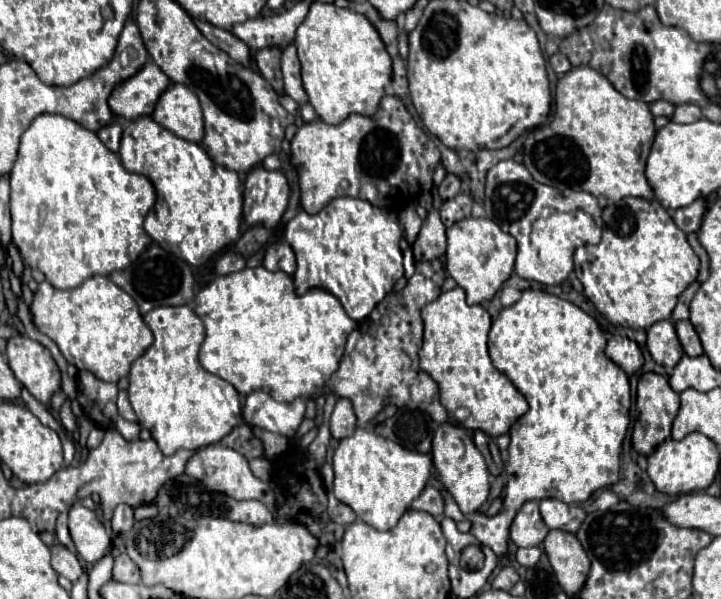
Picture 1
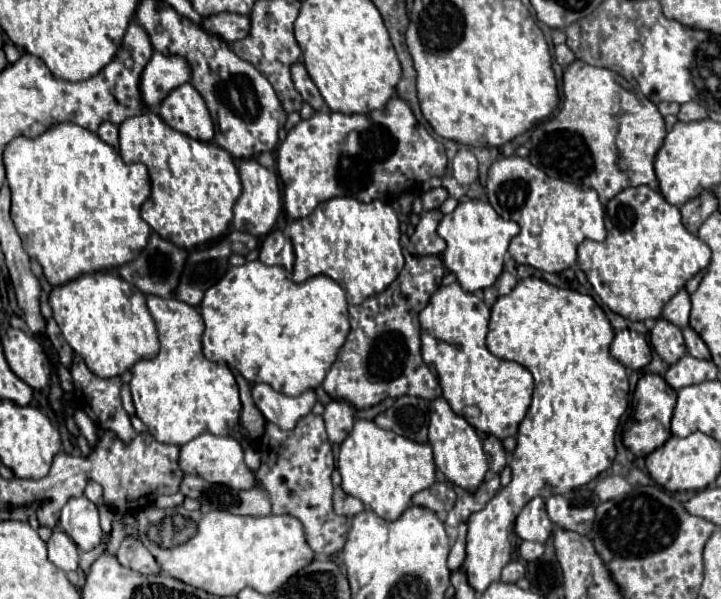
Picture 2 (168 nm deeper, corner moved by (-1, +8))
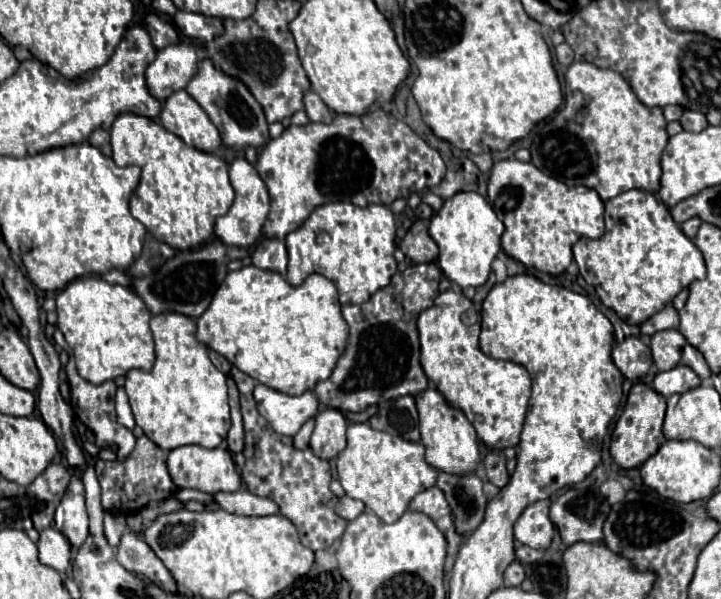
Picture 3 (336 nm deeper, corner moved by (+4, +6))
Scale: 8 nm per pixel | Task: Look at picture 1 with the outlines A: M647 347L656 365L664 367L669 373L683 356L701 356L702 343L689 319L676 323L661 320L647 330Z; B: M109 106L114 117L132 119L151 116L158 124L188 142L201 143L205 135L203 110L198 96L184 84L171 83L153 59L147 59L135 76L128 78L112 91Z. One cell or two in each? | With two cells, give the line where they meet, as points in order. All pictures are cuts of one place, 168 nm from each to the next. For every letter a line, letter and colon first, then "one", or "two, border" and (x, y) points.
A: two, border (674, 323), (673, 326), (679, 344), (685, 354)
B: two, border (171, 83), (158, 97), (151, 115)

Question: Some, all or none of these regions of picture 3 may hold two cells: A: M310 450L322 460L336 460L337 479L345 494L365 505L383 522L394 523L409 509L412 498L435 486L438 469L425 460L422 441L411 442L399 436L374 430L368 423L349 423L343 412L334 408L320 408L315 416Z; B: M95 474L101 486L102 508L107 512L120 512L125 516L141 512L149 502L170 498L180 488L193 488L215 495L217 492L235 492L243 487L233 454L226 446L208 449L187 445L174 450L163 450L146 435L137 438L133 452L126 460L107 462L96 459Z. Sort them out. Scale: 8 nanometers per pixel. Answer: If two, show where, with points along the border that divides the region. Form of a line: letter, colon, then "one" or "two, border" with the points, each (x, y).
A: two, border (349, 423), (345, 432), (346, 444), (336, 459)
B: two, border (169, 450), (166, 467), (169, 478), (178, 488)

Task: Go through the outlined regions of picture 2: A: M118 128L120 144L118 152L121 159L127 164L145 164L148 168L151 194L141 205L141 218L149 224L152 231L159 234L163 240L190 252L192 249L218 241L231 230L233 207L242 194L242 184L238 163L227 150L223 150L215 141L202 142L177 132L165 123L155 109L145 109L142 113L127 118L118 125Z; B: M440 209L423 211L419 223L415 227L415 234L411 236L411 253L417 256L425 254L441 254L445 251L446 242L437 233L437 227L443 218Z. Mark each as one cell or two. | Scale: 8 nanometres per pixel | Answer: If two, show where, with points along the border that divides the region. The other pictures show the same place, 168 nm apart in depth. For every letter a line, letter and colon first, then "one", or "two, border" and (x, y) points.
A: one
B: one

